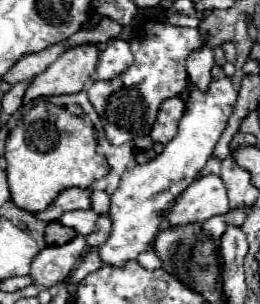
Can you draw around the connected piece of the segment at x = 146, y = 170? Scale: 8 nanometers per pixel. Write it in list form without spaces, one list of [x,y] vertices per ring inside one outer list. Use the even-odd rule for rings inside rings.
[[[230,77],[214,79],[206,91],[192,85],[180,119],[178,135],[166,143],[164,151],[156,159],[144,165],[136,165],[122,175],[120,187],[112,195],[112,233],[108,241],[98,247],[98,253],[106,265],[122,267],[122,263],[136,259],[142,251],[150,249],[156,233],[160,231],[162,215],[170,209],[170,203],[174,203],[174,199],[196,179],[200,169],[210,159],[214,145],[224,133],[236,107],[236,95],[238,93]]]

